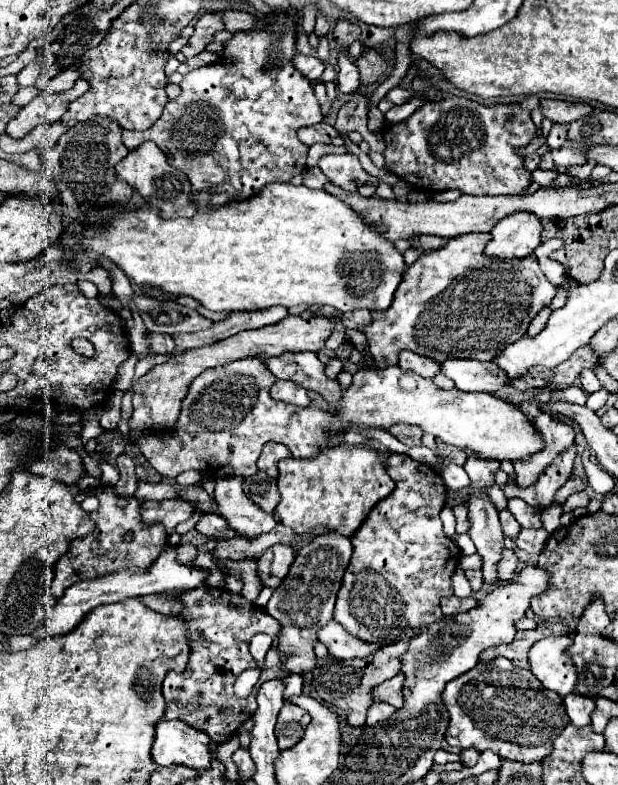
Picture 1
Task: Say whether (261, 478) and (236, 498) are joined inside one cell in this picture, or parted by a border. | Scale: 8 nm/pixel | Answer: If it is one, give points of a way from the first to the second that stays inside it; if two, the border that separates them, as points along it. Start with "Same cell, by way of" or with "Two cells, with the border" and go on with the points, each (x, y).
Two cells, with the border (243, 478), (244, 489), (245, 492), (247, 492), (248, 497), (251, 497), (252, 501), (256, 505), (261, 506), (261, 508), (265, 512), (274, 514)

